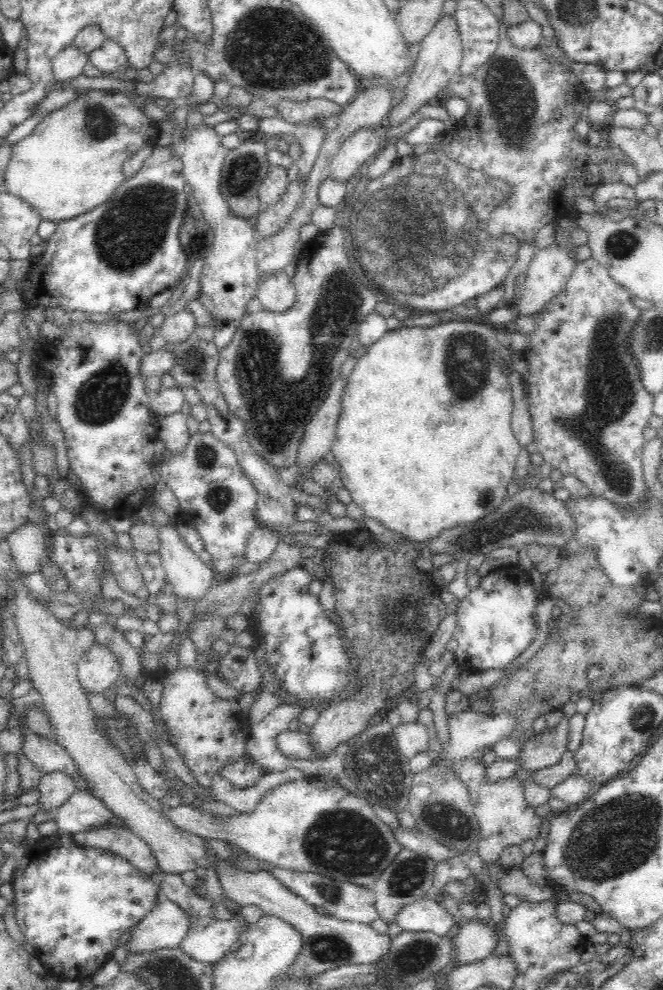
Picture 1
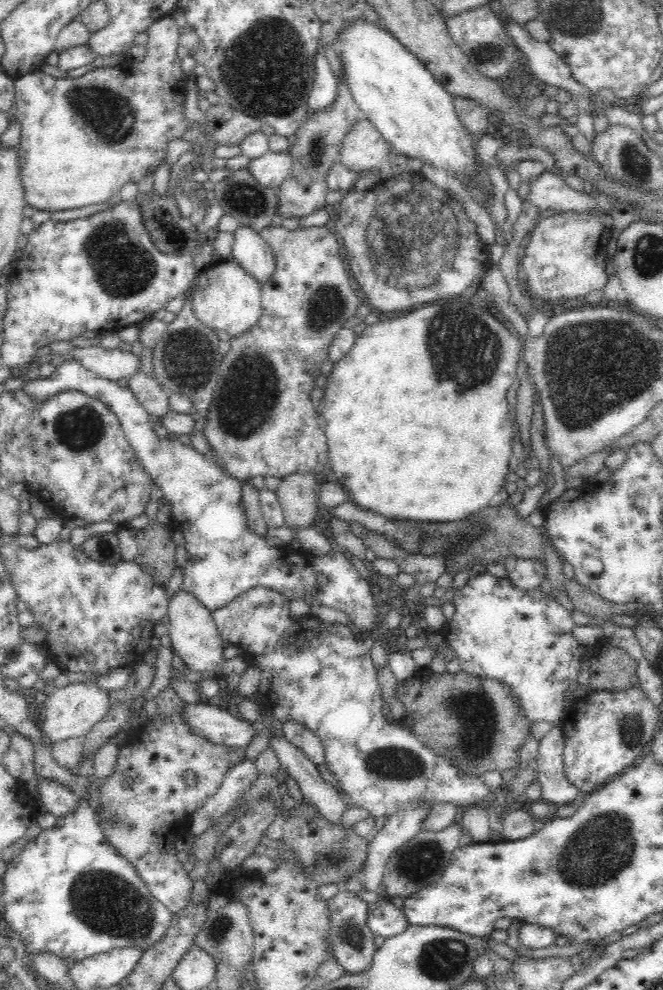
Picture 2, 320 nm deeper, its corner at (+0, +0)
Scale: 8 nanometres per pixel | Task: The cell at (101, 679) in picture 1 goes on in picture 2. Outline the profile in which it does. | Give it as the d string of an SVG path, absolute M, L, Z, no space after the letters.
M76 682L63 688L56 688L46 700L46 716L41 732L50 744L74 737L87 735L109 711L109 693L88 682Z

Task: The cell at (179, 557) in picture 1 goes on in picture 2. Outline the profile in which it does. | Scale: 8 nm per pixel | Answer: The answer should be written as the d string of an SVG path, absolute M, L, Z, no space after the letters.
M180 591L174 598L169 599L167 616L170 617L168 634L170 635L171 648L182 659L186 670L199 672L201 676L209 676L219 680L226 676L221 671L220 665L226 660L223 650L227 644L220 637L217 627L212 619L212 611L202 607L188 592Z

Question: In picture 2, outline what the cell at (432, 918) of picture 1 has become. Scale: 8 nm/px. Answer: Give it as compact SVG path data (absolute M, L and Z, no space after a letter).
M387 897L379 898L368 907L366 925L372 931L372 935L390 938L400 934L409 925L402 909L392 905Z

